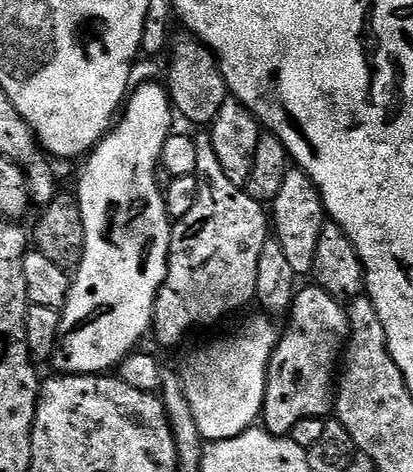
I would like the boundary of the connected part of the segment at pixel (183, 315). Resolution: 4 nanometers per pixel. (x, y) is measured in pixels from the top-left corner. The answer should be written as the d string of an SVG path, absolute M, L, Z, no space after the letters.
M202 134L197 137L198 153L196 154L196 175L198 178L198 197L196 206L184 214L171 227L170 230L170 257L166 267L166 277L162 283L162 289L158 291L158 297L154 299L154 323L152 325L153 335L158 335L158 340L166 348L174 348L189 332L194 332L197 328L206 328L209 324L214 324L217 320L222 320L225 316L230 316L233 312L241 310L245 304L253 305L255 303L254 295L256 294L256 266L260 263L260 250L264 250L264 242L268 238L268 212L261 204L257 204L254 199L246 193L245 188L238 188L232 182L228 182L228 174L220 167L220 160L216 158L216 150L210 145L209 135Z

